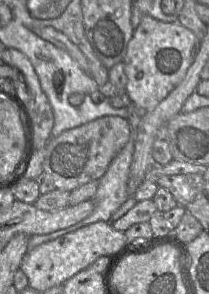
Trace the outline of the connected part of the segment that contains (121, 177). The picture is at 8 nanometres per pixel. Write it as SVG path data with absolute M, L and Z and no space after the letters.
M129 139L127 144L112 160L106 173L98 180L97 192L92 199L95 204L92 214L68 228L49 234L30 236L27 251L84 226L99 221L110 222L113 213L130 198L128 180L134 153L134 141Z

